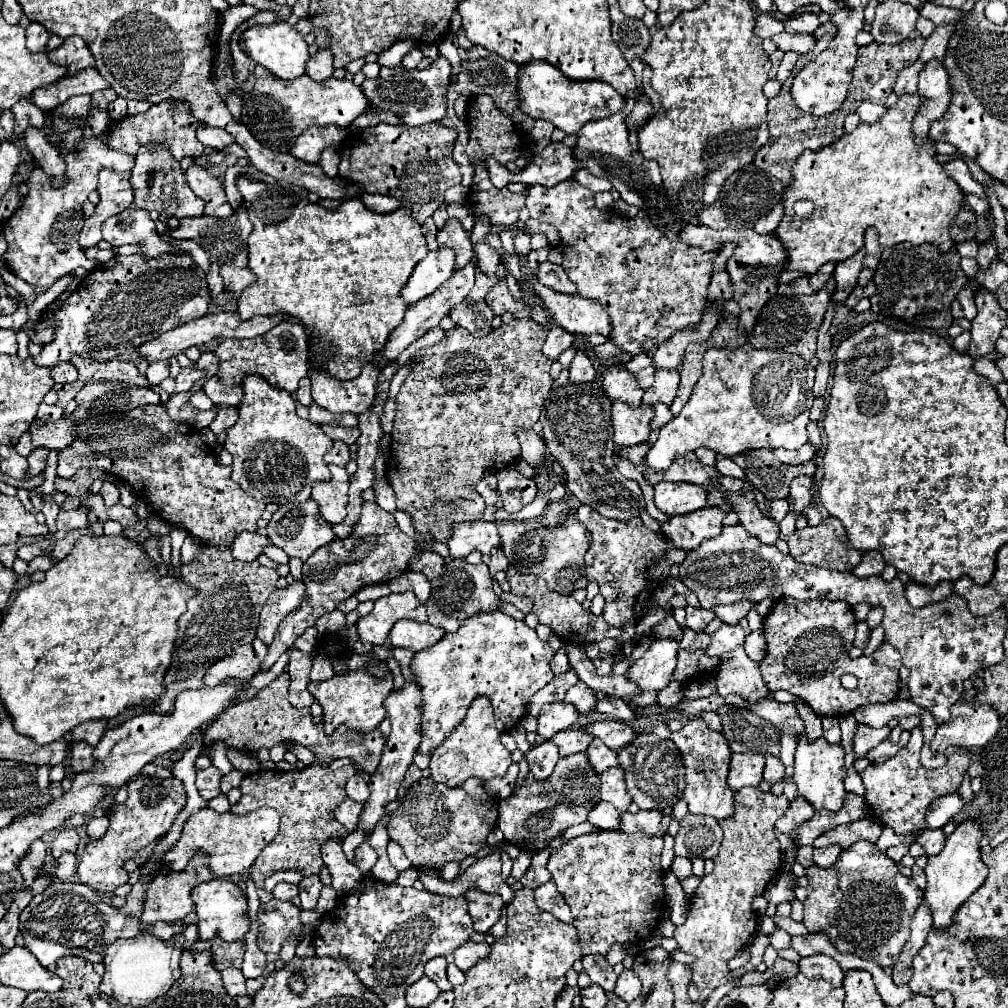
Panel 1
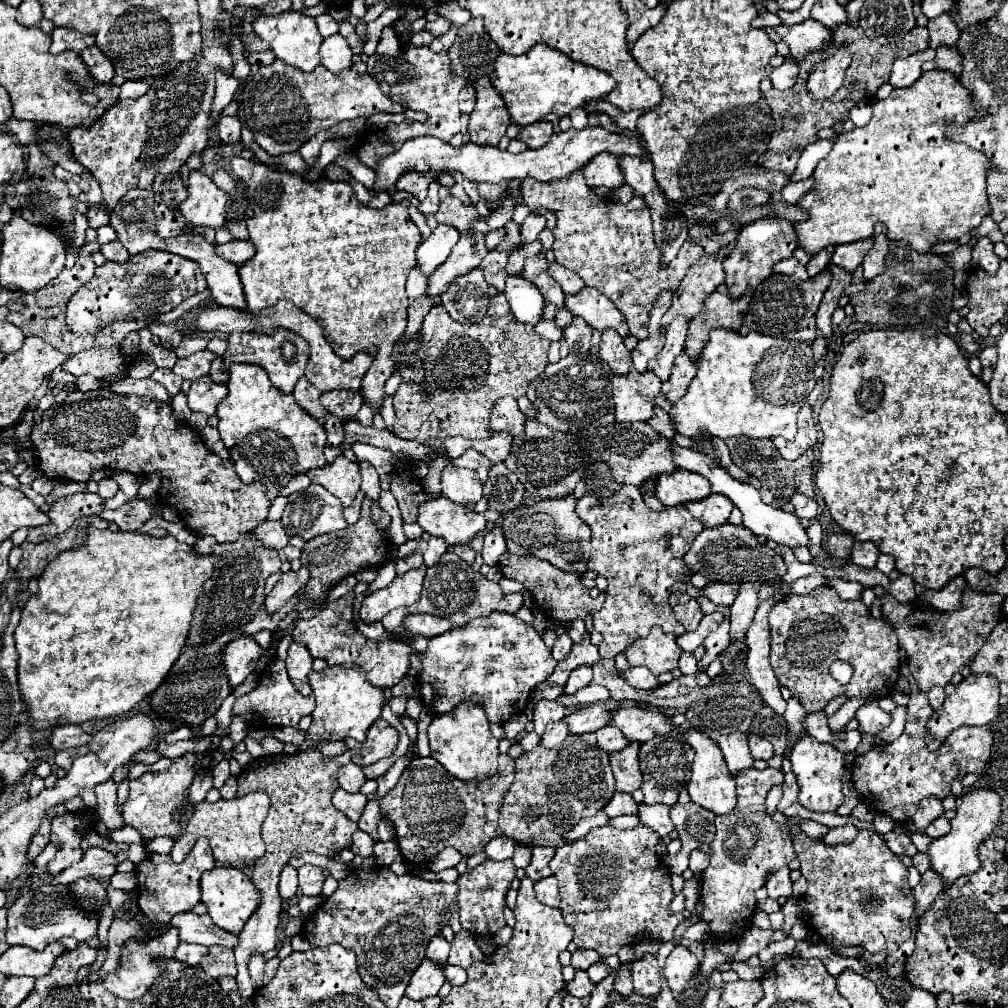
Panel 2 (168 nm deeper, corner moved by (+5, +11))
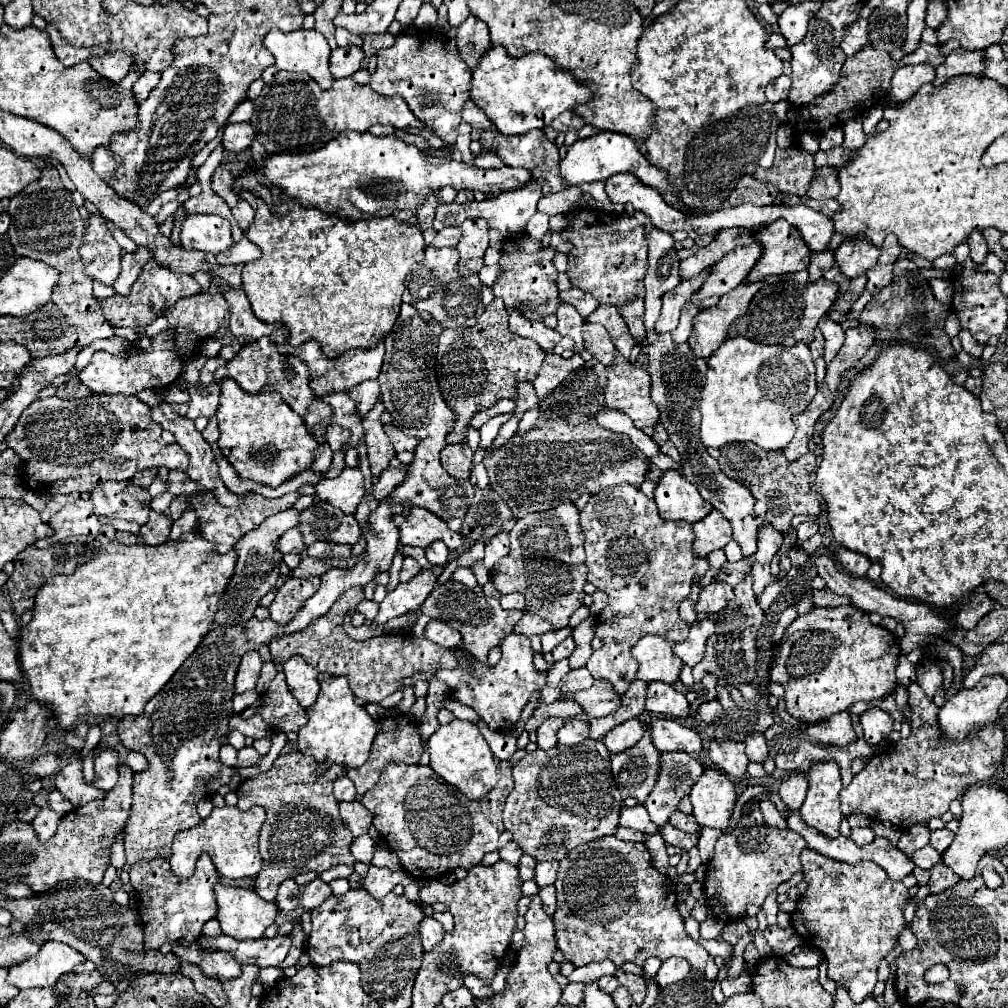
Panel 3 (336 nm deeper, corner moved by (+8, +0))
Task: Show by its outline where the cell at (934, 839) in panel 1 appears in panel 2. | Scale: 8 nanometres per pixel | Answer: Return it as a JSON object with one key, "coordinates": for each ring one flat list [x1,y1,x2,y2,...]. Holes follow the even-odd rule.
{"coordinates":[[939,816,939,818,935,818,935,820,925,828,925,834,931,836,931,838,941,838,941,836,945,836,949,830,951,830,951,824,949,824,947,816]]}

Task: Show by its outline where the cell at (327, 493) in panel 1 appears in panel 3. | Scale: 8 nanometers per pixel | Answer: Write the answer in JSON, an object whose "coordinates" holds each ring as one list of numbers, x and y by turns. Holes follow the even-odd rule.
{"coordinates":[[346,467,338,477,322,479,316,483,316,497,330,501,346,515,354,515,362,495,364,495,364,477,358,467,356,469]]}

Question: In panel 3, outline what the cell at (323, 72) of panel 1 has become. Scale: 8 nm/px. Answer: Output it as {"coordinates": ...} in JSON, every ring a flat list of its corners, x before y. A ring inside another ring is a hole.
{"coordinates":[[356,45,336,47,330,55,330,73,332,73,332,77,334,79,350,77,352,73,356,73,360,69,362,57,364,57,364,53]]}

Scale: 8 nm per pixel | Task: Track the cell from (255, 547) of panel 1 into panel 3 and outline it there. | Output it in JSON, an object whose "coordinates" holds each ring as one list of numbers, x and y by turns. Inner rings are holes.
{"coordinates":[[290,529,288,533,284,533,284,537,280,537,278,541,278,549,280,553,300,553,306,549,306,545,302,543,302,535,298,529]]}

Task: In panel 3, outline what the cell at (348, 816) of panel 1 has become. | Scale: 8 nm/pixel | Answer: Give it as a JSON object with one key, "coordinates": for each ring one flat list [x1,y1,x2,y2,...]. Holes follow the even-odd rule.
{"coordinates":[[358,801,340,803,340,819,352,831,354,837,364,835,368,831,368,827,372,825,372,813]]}

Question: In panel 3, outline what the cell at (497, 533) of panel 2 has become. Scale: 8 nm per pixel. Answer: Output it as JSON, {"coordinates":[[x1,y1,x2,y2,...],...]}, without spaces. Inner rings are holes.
{"coordinates":[[498,533,486,543,486,555,484,555,484,565,490,571,502,557,508,555,510,543,508,543,508,533]]}

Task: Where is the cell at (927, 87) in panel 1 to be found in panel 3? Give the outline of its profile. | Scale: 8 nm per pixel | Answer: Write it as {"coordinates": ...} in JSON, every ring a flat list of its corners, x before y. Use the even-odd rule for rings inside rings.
{"coordinates":[[956,49,950,55,946,55,944,63,936,67,936,85,942,85,942,81,948,81,956,75,980,75,982,73,982,51,964,51]]}

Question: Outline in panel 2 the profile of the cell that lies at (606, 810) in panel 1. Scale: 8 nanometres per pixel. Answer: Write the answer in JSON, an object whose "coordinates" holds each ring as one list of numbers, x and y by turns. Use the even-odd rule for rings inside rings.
{"coordinates":[[615,792,611,802,607,804,607,810,605,814,609,818,615,818,615,816,623,816,623,814,637,814,639,810,639,804,633,800,631,794,621,794,621,792]]}

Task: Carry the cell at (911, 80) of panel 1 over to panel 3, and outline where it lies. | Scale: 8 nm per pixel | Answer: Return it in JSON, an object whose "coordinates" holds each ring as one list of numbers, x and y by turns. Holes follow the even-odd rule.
{"coordinates":[[908,65,908,67,898,67,892,81,890,81,890,91,888,91,888,101,892,103,904,103,910,99,924,83,934,81,934,67,932,65]]}

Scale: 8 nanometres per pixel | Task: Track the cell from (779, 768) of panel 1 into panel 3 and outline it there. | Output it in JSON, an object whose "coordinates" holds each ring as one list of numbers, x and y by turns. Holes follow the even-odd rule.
{"coordinates":[[754,733,746,737,746,755,750,761,754,763,762,763,768,757,768,747,766,747,766,739,762,733]]}

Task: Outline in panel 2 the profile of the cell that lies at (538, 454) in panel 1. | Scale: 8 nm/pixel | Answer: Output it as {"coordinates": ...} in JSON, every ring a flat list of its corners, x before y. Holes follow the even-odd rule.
{"coordinates":[[503,396,495,402,493,410,491,410,491,430,499,432,499,430,509,430,513,436,523,432,525,426,525,416,519,412,517,408,517,400,511,396]]}

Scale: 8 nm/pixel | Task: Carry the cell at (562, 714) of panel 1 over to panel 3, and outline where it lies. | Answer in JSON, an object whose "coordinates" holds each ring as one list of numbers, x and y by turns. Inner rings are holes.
{"coordinates":[[550,717,548,721,544,721,540,727,538,727,538,731,536,731,536,735,538,735,538,747,540,749,550,749,550,747,554,747,556,745,556,731,560,729,564,725,564,719,556,719,556,717]]}

